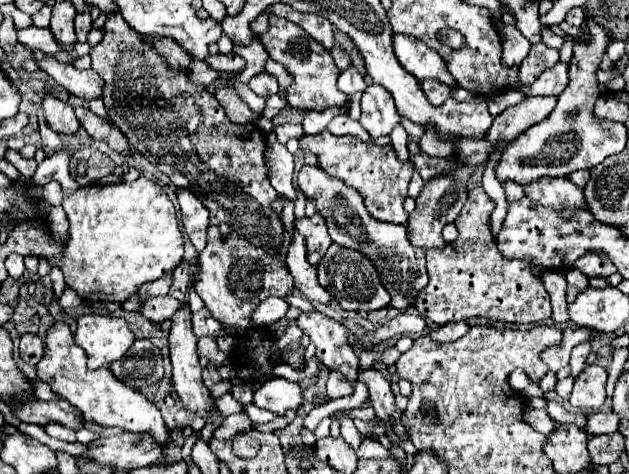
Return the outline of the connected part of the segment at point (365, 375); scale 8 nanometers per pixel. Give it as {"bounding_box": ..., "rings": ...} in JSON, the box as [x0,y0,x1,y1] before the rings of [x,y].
{"bounding_box":[358,367,408,441],"rings":[[[374,367],[370,369],[358,369],[358,381],[368,387],[368,397],[372,401],[372,407],[378,417],[382,419],[394,419],[394,433],[402,439],[408,441],[406,431],[400,425],[400,411],[394,405],[394,395],[390,391],[390,381]]]}

